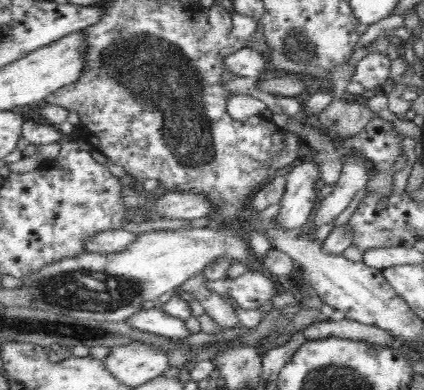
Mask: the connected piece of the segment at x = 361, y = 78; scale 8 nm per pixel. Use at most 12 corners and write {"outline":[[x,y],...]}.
{"outline":[[368,53],[351,80],[365,90],[379,88],[390,74],[391,59]]}

